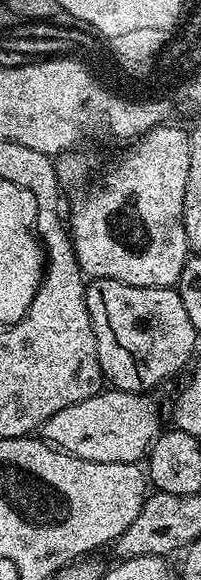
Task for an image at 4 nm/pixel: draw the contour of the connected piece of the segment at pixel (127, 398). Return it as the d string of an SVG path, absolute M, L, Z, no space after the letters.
M102 389L79 404L71 404L71 408L63 408L63 412L55 412L40 426L40 437L79 460L140 463L163 430L157 406L149 397L145 392Z

